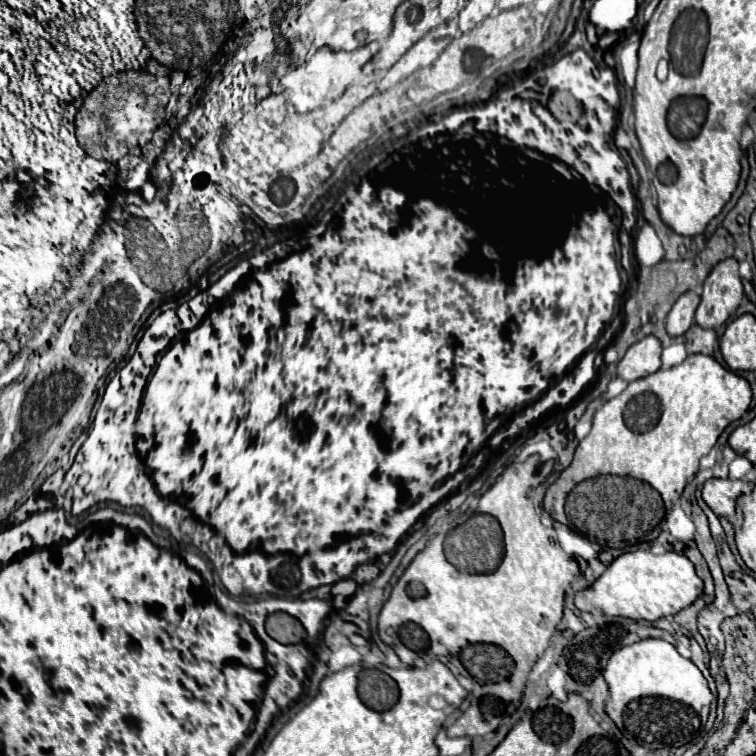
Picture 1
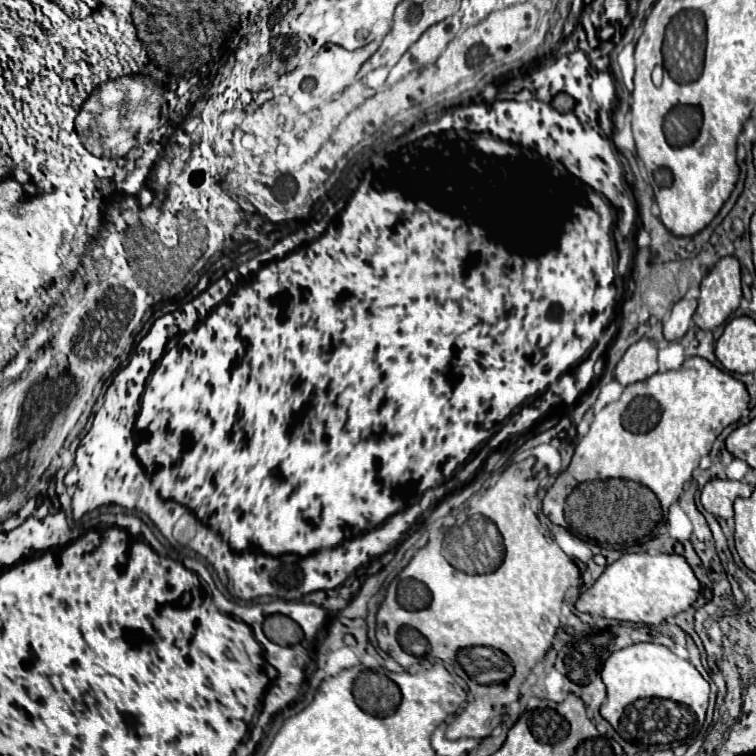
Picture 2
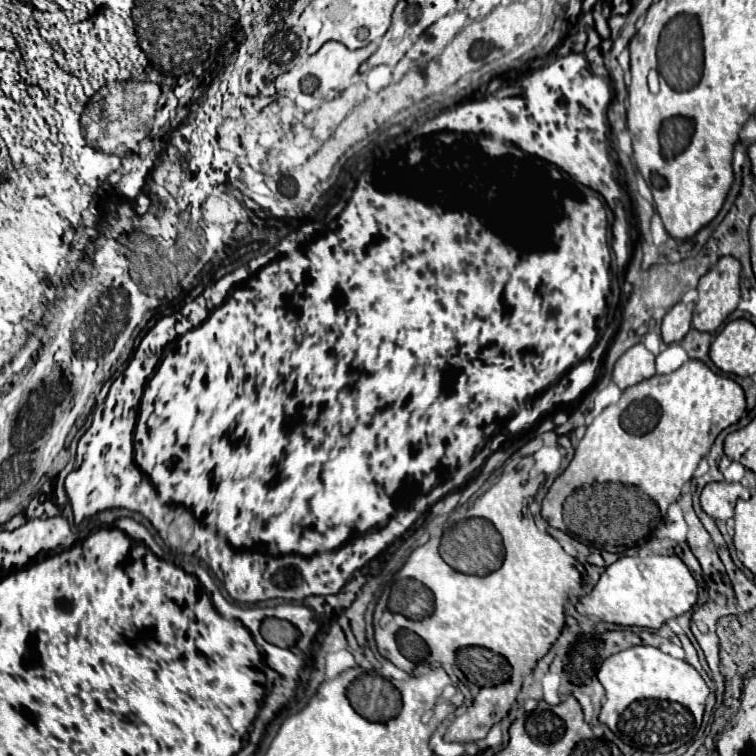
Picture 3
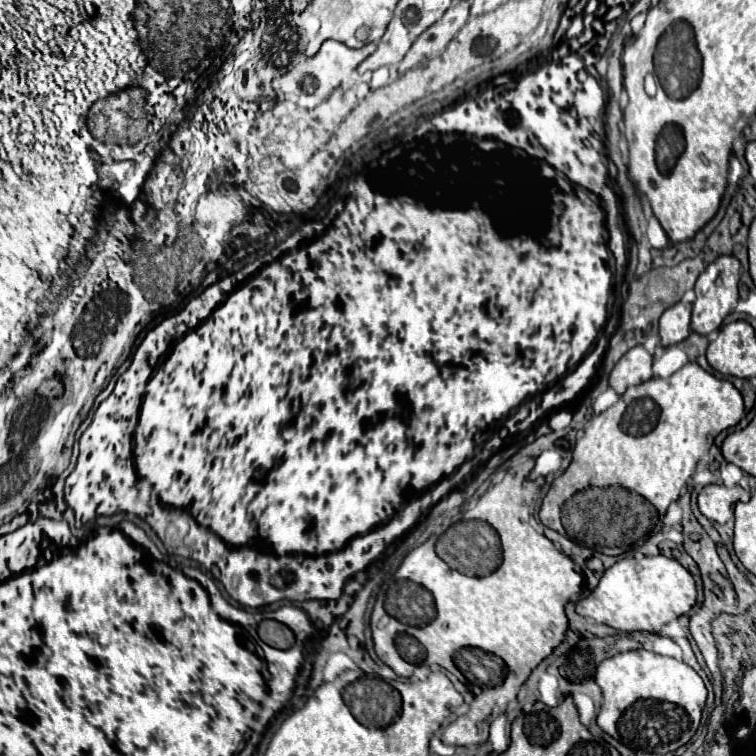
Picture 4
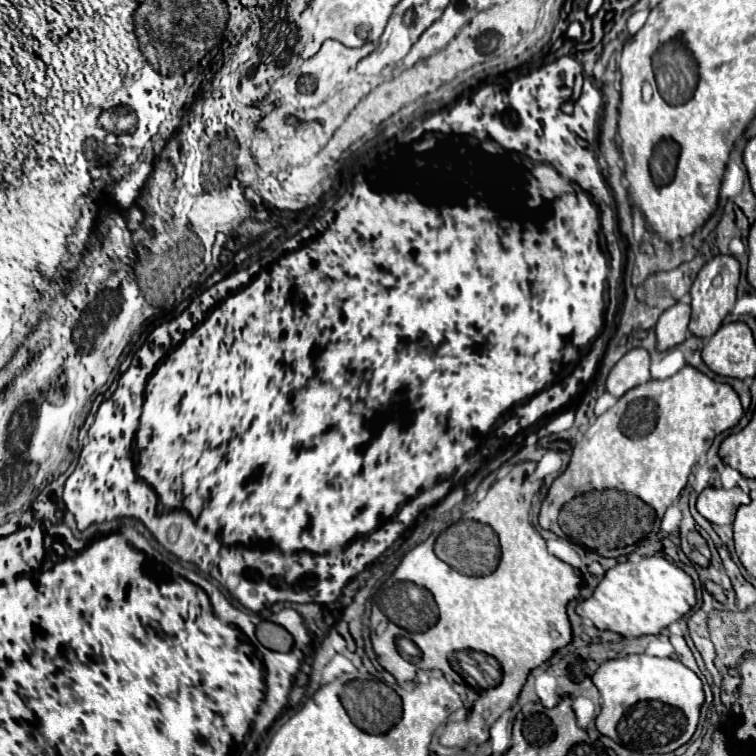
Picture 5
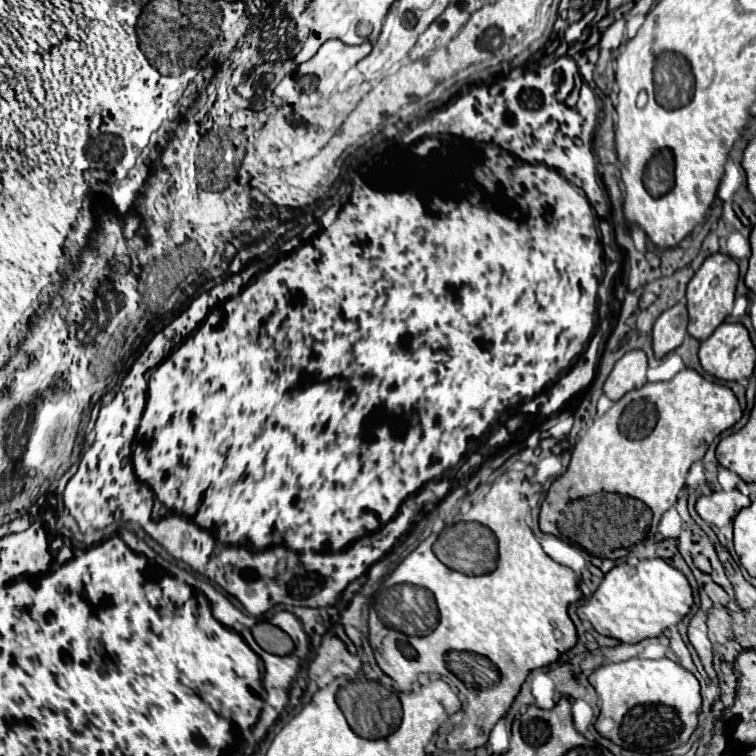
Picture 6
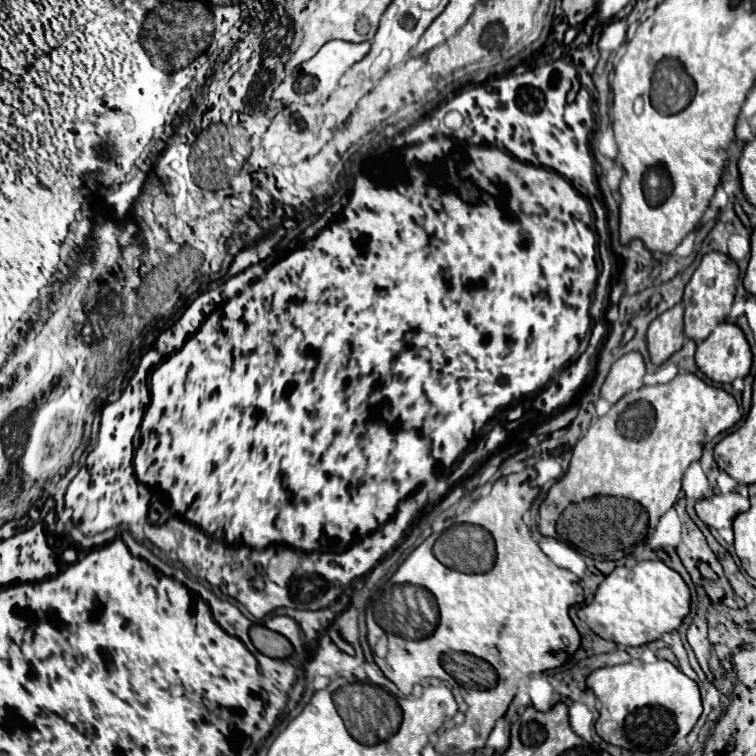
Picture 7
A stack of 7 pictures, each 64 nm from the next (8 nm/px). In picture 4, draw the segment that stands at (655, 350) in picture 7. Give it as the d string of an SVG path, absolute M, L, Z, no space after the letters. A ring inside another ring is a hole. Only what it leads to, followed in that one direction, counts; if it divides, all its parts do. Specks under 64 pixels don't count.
M678 302L678 304L670 306L660 316L658 334L662 340L662 348L682 342L690 334L690 304Z

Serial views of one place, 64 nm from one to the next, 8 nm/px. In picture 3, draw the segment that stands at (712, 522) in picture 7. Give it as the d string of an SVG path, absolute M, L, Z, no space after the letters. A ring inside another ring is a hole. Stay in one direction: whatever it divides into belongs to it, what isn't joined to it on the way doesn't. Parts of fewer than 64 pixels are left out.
M710 482L704 486L700 494L700 506L702 510L714 518L726 522L734 516L734 504L736 500L748 500L750 492L742 484L726 484L726 482Z

